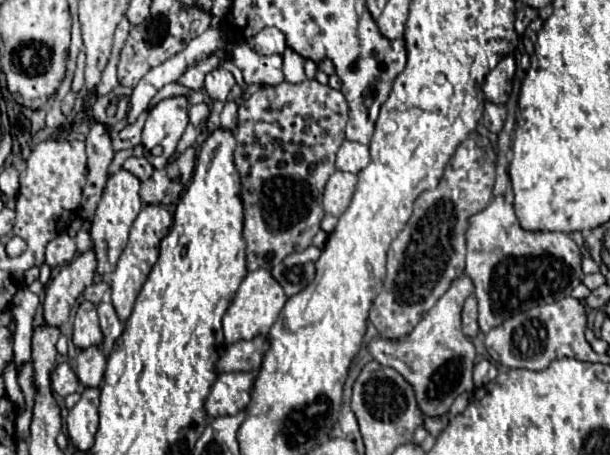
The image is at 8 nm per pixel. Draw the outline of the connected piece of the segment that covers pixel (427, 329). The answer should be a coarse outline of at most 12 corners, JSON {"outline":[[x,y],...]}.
{"outline":[[458,277],[408,337],[368,351],[412,385],[422,417],[474,389]]}

